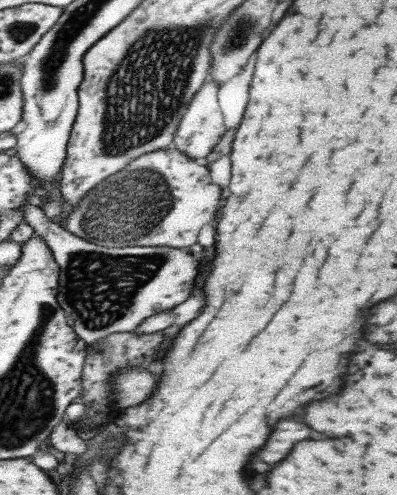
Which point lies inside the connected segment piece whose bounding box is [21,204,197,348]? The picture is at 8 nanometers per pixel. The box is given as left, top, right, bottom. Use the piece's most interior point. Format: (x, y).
(95, 283)

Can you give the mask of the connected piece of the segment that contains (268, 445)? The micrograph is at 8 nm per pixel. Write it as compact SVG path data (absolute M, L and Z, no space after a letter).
M281 420L281 422L277 422L269 440L261 446L261 450L257 450L257 458L261 458L267 464L275 464L289 454L289 450L293 448L295 442L311 440L311 438L313 438L313 432L307 424Z

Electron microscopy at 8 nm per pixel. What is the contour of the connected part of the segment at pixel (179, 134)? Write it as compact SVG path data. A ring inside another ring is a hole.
M207 82L195 92L195 98L189 102L181 124L175 130L171 142L173 150L189 156L191 160L211 158L211 146L223 132L217 92L219 86L215 82Z

